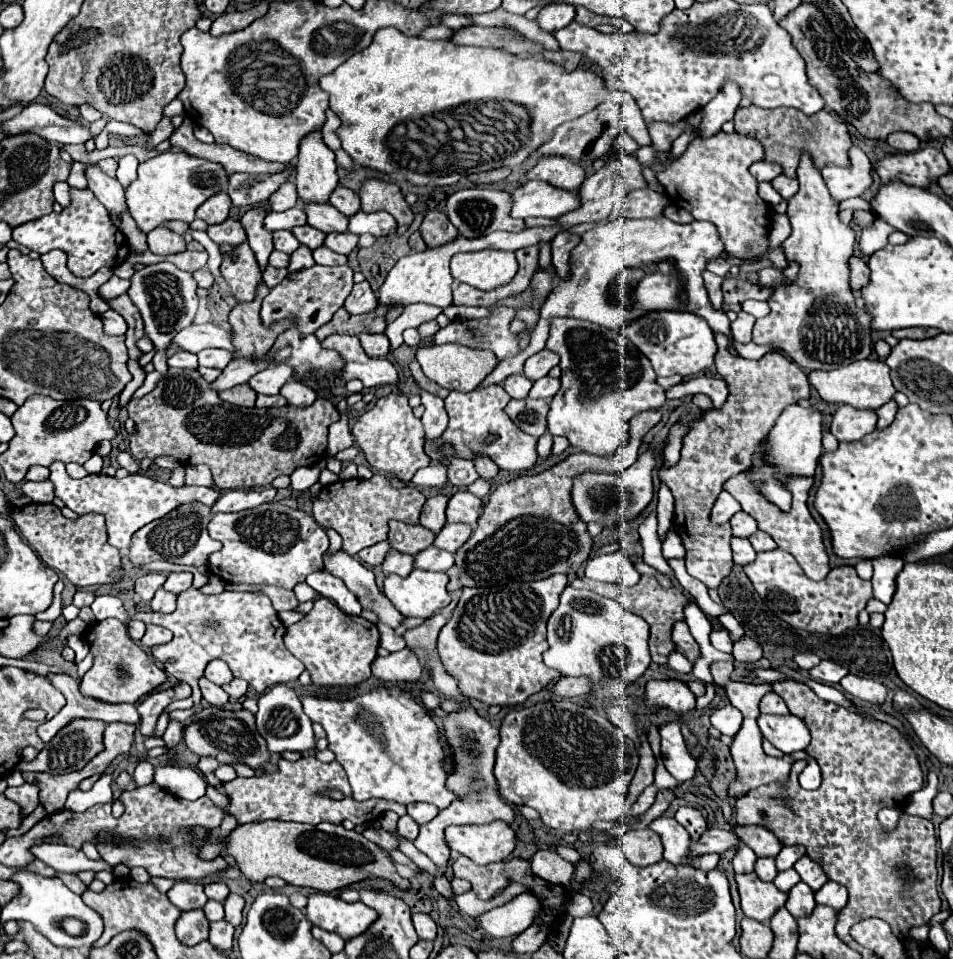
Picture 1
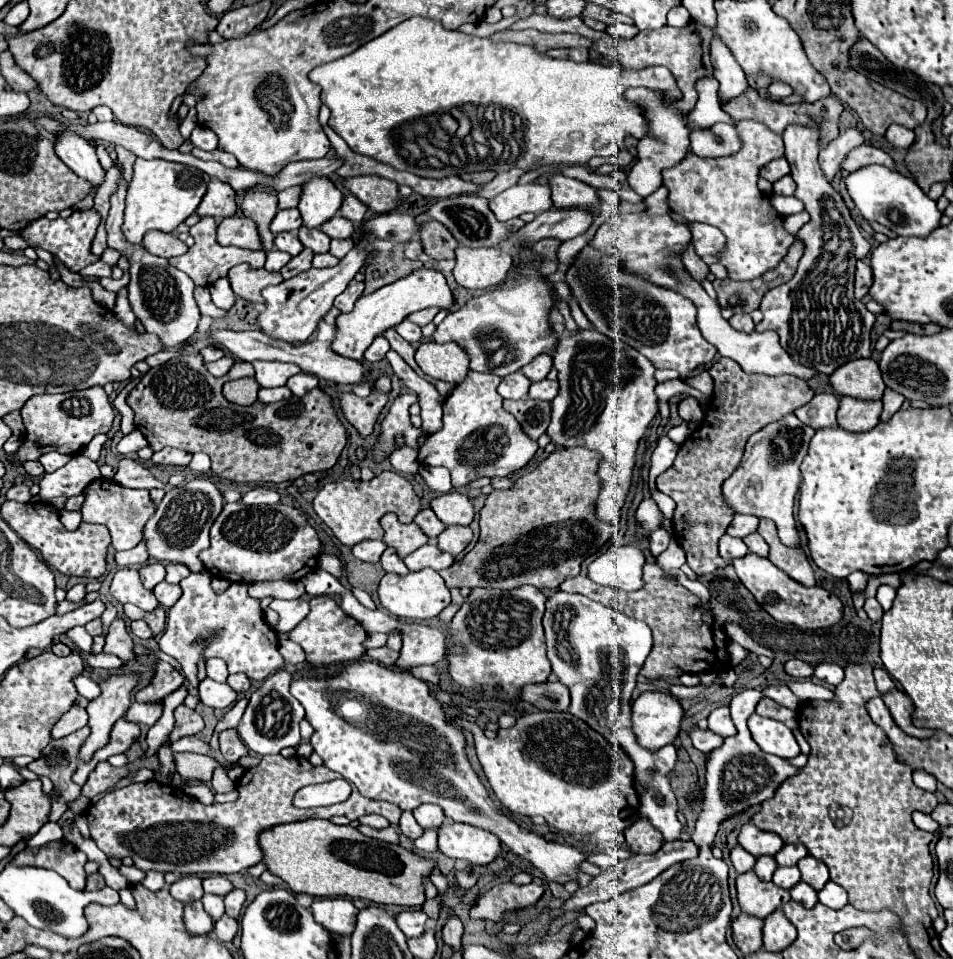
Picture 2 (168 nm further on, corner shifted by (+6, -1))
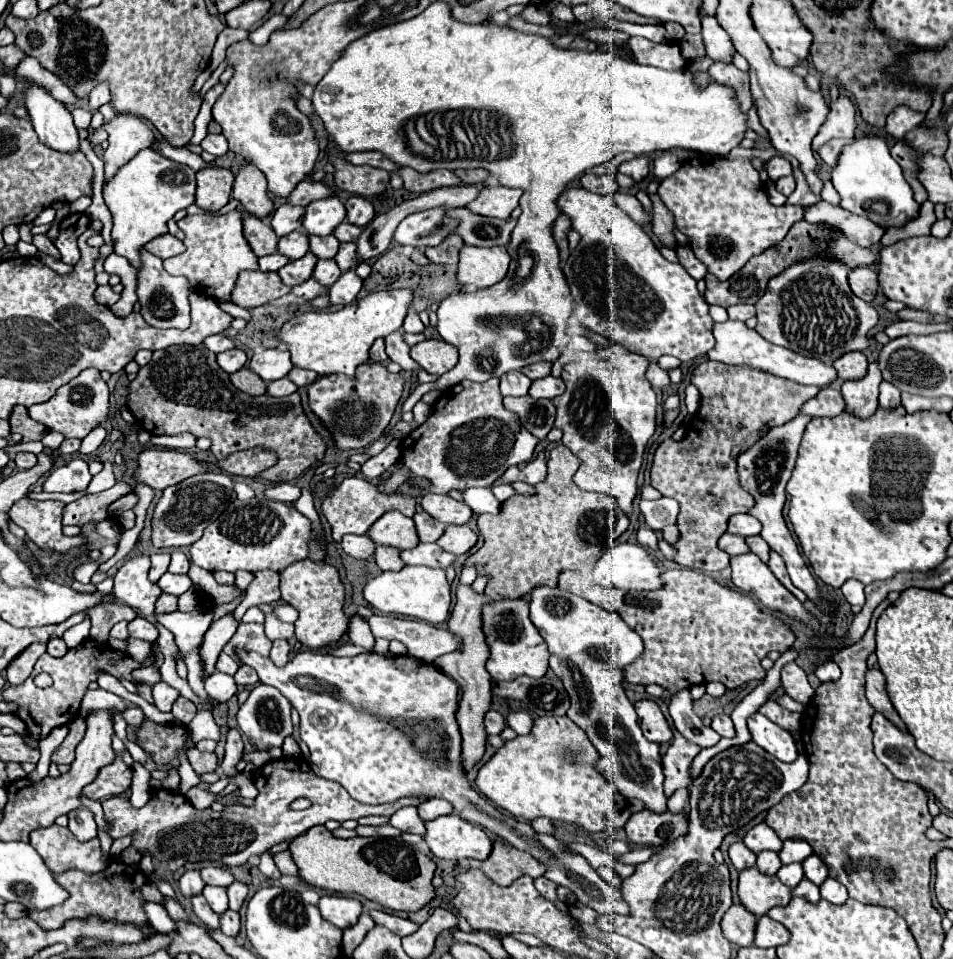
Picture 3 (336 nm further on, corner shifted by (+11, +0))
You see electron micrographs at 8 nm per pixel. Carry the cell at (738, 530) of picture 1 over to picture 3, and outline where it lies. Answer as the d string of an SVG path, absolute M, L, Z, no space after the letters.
M740 513L740 515L732 515L728 521L728 531L740 537L750 537L750 535L760 535L762 531L762 523L758 519L754 519L748 513Z

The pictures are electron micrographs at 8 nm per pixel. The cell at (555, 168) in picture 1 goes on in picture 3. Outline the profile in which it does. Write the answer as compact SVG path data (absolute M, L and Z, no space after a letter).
M566 187L558 197L558 207L570 219L572 229L582 237L578 247L566 259L562 271L576 301L574 315L584 327L596 333L604 333L620 347L650 359L674 355L680 361L692 361L700 355L706 355L714 347L708 303L702 299L696 287L696 279L692 279L680 263L666 261L650 235L628 215L624 215L612 197L590 193L582 187Z

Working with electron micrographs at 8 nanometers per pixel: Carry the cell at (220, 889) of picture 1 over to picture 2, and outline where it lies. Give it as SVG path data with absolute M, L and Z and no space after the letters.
M215 874L215 876L203 878L203 888L205 888L205 892L209 892L209 894L225 896L225 894L229 894L229 890L233 890L233 884L231 884L225 876Z

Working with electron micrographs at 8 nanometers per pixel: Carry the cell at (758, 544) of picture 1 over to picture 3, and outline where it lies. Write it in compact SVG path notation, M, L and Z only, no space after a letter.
M756 535L756 537L748 537L746 543L748 543L748 547L750 547L750 551L752 551L754 555L758 555L764 563L768 561L768 551L770 551L770 547L768 547L768 543L766 543L760 535Z

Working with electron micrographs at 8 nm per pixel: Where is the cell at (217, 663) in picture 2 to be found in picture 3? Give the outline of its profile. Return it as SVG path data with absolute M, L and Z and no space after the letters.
M220 653L218 661L216 661L216 671L226 673L226 675L234 675L236 669L238 669L238 665L236 665L236 663L226 655L226 653Z

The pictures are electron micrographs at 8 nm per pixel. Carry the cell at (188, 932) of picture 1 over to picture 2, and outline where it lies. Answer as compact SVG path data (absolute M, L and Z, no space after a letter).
M199 900L185 906L185 926L191 934L209 934L213 930L213 924L213 918L205 912Z

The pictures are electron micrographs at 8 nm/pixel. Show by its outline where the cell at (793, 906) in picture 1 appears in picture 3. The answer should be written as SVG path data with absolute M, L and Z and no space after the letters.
M802 879L802 881L792 889L792 895L794 895L794 897L804 897L804 899L808 899L810 903L818 903L818 901L820 901L818 885L814 885L814 883L808 881L808 879Z

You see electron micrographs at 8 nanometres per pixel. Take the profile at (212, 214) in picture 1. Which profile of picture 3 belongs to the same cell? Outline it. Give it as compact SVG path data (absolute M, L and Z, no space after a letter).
M206 167L196 173L198 189L196 189L196 205L206 211L218 211L230 201L234 175L230 169L222 167Z

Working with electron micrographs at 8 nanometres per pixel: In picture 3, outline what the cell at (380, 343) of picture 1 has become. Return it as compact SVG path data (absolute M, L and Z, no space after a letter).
M376 339L374 345L370 347L370 361L376 361L376 363L386 363L388 361L388 355L384 351L384 339Z

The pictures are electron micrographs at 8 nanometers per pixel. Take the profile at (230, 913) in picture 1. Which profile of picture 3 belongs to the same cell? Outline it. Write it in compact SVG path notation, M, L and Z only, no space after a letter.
M234 881L234 883L228 887L228 905L230 905L230 909L232 909L232 911L238 911L238 909L242 907L246 895L248 895L248 887L246 887L244 883Z

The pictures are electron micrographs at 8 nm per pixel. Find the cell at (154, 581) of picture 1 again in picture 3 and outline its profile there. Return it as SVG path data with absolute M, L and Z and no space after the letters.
M154 553L154 555L150 555L150 561L152 561L152 567L150 567L148 579L152 579L152 583L156 583L166 573L168 563L170 563L170 555L168 553Z

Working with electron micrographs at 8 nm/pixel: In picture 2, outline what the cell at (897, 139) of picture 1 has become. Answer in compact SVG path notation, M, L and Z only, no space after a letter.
M891 124L889 130L887 130L887 134L885 134L885 138L895 148L905 148L907 150L913 144L913 140L915 140L915 132L909 130L909 128L905 128L905 126L901 126L901 124Z

